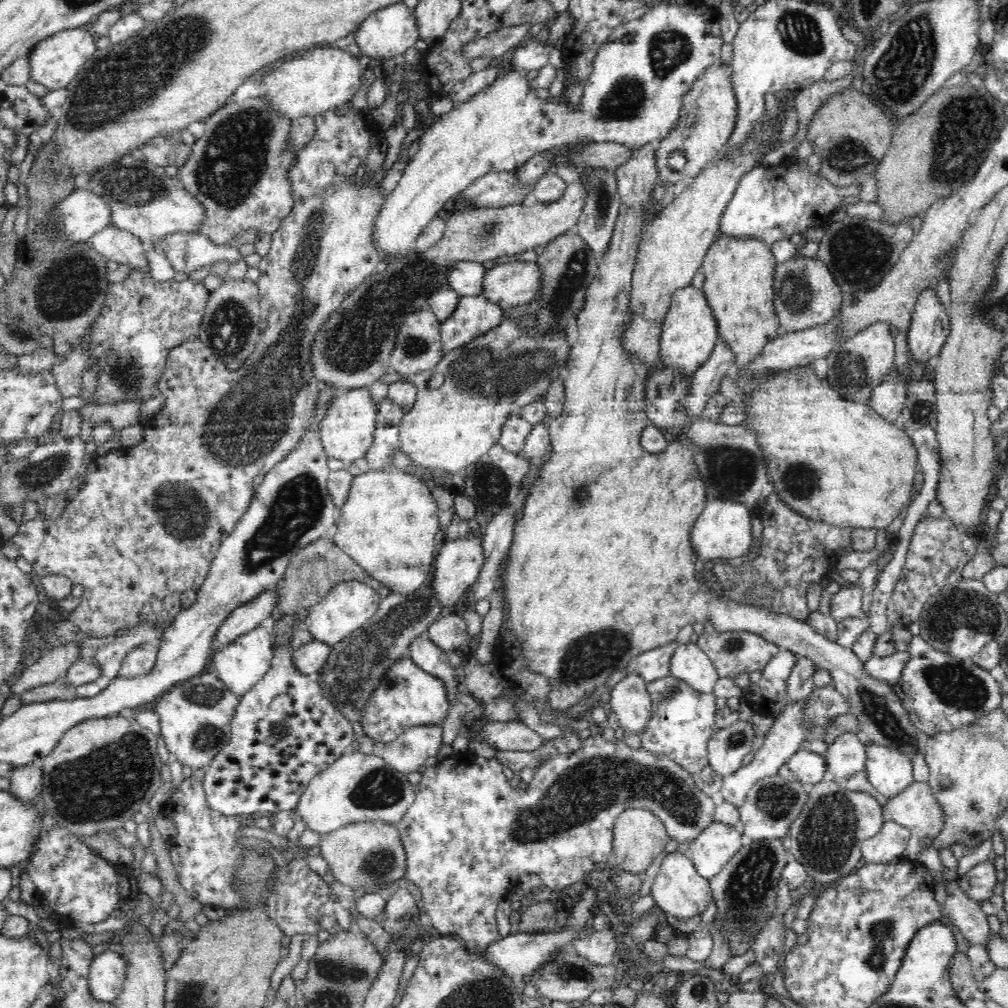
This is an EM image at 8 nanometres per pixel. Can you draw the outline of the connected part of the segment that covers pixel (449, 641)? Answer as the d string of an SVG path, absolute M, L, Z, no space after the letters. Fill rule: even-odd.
M446 614L428 627L426 635L444 652L460 651L460 646L468 637L466 621L460 616Z

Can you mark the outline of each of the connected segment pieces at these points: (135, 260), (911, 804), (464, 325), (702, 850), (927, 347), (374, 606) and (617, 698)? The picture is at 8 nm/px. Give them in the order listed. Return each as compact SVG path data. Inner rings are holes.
M113 225L92 236L91 240L94 249L108 260L124 264L132 271L140 271L144 277L152 278L145 243L137 236Z
M915 781L902 793L896 799L888 800L886 806L884 806L884 812L891 816L890 820L911 830L911 837L901 860L916 862L920 852L924 852L924 850L933 846L934 839L938 838L940 832L944 830L944 826L946 826L945 810L943 810L941 802L934 795L934 791L932 791L928 782Z
M462 296L458 307L451 314L450 318L443 323L442 345L444 345L444 354L460 348L463 344L490 332L504 321L504 309L491 302L486 296Z
M714 821L689 843L687 854L692 857L697 872L706 879L718 877L725 870L726 863L742 848L742 835L736 827Z
M936 289L924 291L915 306L907 340L910 356L915 362L925 364L938 355L951 332L946 306L936 292Z
M358 580L340 581L330 589L330 592L312 605L304 621L312 636L312 640L324 641L334 645L347 636L350 636L357 628L360 628L376 614L380 603L380 596L376 589L369 584Z
M631 672L611 691L609 704L625 732L639 735L650 718L653 700L647 682L640 673Z

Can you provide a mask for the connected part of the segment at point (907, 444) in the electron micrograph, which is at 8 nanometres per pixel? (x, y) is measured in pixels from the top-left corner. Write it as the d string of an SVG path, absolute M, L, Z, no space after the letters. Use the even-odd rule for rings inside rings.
M810 364L805 366L800 366L800 368L792 368L792 370L786 370L786 372L778 372L778 374L770 374L768 378L762 378L760 382L749 382L742 385L742 389L745 390L747 394L747 400L745 402L747 410L748 410L748 422L744 425L748 425L750 427L754 427L756 429L756 433L758 433L758 439L762 442L762 449L764 449L764 455L766 455L766 463L770 466L768 468L768 475L770 475L770 485L772 492L778 493L790 505L790 507L794 509L798 509L798 512L802 513L802 515L806 515L806 517L810 517L814 520L819 521L826 521L830 524L844 527L844 528L876 528L877 530L884 530L887 526L890 526L896 518L898 518L898 514L906 513L907 508L909 507L908 504L912 502L910 498L914 498L916 496L916 474L920 473L918 468L918 451L916 450L916 445L914 445L914 439L908 431L901 425L901 423L897 423L895 421L886 420L886 417L882 417L882 415L878 414L872 407L869 406L868 403L860 403L860 402L853 402L843 399L836 390L833 390L826 381L826 378L820 377L814 370L814 367Z

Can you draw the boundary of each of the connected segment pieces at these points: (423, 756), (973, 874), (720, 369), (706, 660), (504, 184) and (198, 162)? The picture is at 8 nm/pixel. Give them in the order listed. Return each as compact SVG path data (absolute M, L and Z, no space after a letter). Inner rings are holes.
M424 725L408 728L404 734L384 744L383 760L400 772L421 770L426 764L445 753L443 725Z
M993 861L976 864L967 874L958 877L957 882L963 894L980 905L994 896L994 887L998 882Z
M719 339L710 358L692 375L691 396L683 403L692 420L706 416L709 399L720 393L722 378L735 365L736 353L732 352L728 342Z
M690 641L676 648L670 664L670 674L705 693L713 692L720 677L706 651L698 643Z
M492 171L475 180L460 193L460 198L470 206L504 207L522 203L530 192L527 186L519 186L511 172Z
M246 98L242 102L232 102L228 106L224 106L220 112L216 112L214 116L210 116L210 120L206 122L206 128L204 134L196 139L192 145L192 152L188 158L188 162L181 167L180 180L184 183L184 187L206 207L206 220L202 224L202 230L200 234L206 235L214 244L217 245L232 245L238 234L242 232L256 228L260 233L272 234L275 230L279 229L282 220L290 214L294 204L300 196L296 196L294 191L294 185L292 185L292 179L290 179L290 170L298 164L298 151L292 149L290 145L290 132L292 132L292 119L286 117L286 115L280 113L280 110L276 110L272 104L266 102L266 98Z

